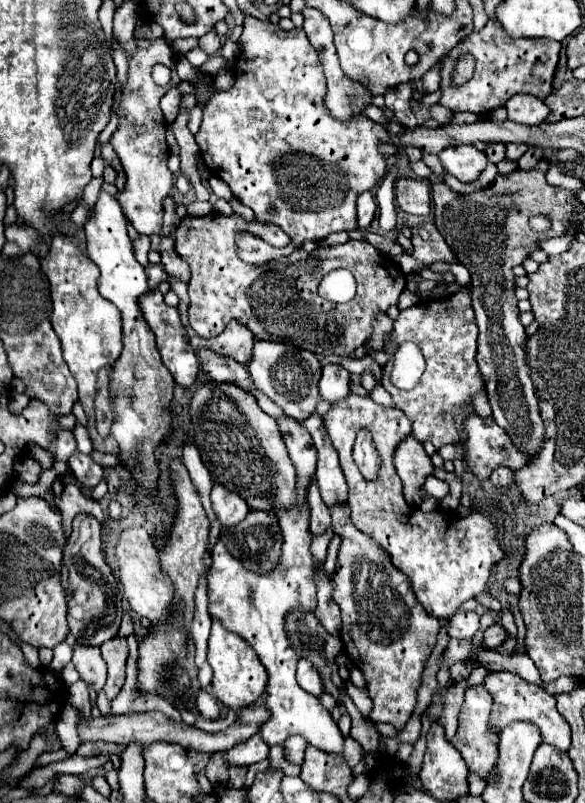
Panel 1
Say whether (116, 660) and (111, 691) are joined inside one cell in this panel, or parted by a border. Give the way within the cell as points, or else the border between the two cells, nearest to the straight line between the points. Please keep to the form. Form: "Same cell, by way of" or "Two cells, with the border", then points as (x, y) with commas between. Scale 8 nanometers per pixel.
Same cell, by way of (110, 689)

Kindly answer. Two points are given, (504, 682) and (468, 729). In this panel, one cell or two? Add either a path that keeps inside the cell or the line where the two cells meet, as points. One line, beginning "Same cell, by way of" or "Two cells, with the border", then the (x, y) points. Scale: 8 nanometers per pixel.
Two cells, with the border (481, 685), (486, 688), (486, 691), (493, 699), (488, 721), (489, 732), (499, 736)

